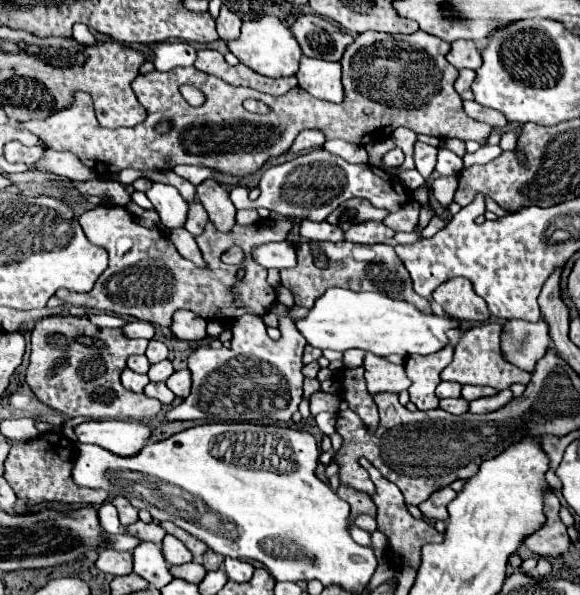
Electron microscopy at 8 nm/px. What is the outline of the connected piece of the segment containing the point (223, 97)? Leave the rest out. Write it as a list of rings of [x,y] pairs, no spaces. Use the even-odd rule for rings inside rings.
[[[366,31],[360,33],[350,47],[346,47],[344,57],[340,61],[342,65],[342,83],[344,83],[344,101],[340,105],[334,105],[329,101],[316,99],[308,95],[304,89],[296,87],[290,89],[282,97],[266,95],[248,87],[232,87],[224,83],[222,79],[202,73],[194,67],[180,67],[166,73],[152,71],[146,75],[138,75],[136,81],[132,81],[132,89],[138,97],[138,101],[146,107],[148,117],[144,123],[130,127],[130,129],[106,129],[100,127],[94,117],[94,105],[92,97],[88,93],[76,93],[74,105],[68,105],[68,109],[60,109],[60,113],[54,113],[52,117],[40,119],[40,121],[28,121],[20,123],[20,129],[28,129],[34,135],[38,135],[50,149],[56,151],[70,151],[74,153],[86,167],[90,167],[98,177],[112,175],[122,169],[156,169],[156,171],[168,171],[176,165],[198,165],[216,169],[224,175],[232,177],[246,177],[256,173],[268,159],[278,157],[286,153],[292,147],[292,141],[298,137],[304,129],[320,129],[324,131],[326,139],[344,139],[348,143],[366,145],[374,137],[390,137],[390,133],[396,127],[408,127],[414,133],[432,135],[438,139],[462,139],[462,141],[476,141],[480,145],[486,145],[488,135],[494,131],[492,125],[478,123],[470,119],[464,113],[462,99],[454,89],[454,81],[458,77],[456,67],[452,67],[446,61],[446,53],[450,51],[450,43],[442,41],[440,37],[428,35],[424,31],[416,31],[412,35],[390,35],[390,33],[378,33],[378,31]],[[180,85],[194,85],[206,95],[206,103],[200,107],[192,107],[184,101],[180,95]],[[254,97],[270,107],[270,113],[258,115],[250,113],[242,107],[242,101]],[[160,121],[170,121],[172,129],[166,133],[158,133],[156,125]]]

